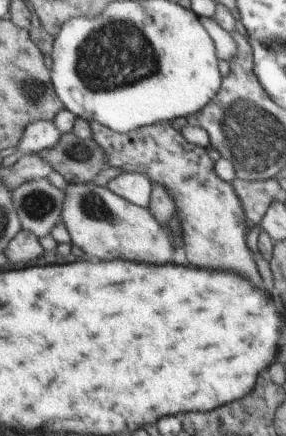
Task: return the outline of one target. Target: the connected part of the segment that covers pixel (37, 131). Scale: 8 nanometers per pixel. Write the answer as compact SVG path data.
M40 119L33 121L23 133L18 145L18 154L37 154L55 147L60 139L60 132L51 120Z

